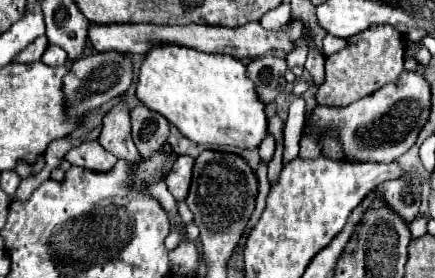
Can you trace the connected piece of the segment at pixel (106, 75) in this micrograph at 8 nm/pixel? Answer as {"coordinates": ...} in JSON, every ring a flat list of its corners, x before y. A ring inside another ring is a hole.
{"coordinates":[[98,52,74,60,70,72,64,76,64,94,68,112,74,116,86,116,90,110,106,104,108,100,122,96,132,84,132,58,124,52]]}

